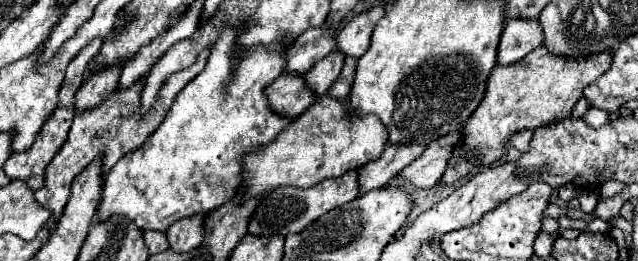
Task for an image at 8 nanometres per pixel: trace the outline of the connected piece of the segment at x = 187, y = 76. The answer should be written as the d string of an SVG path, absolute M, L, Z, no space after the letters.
M203 52L203 56L199 56L199 60L191 68L185 68L185 70L179 70L177 74L173 74L171 80L167 80L163 84L163 88L157 96L157 102L143 116L139 116L139 88L143 88L143 80L141 80L141 84L135 84L137 88L127 88L127 92L113 92L111 100L107 100L107 104L101 104L97 108L97 112L87 112L87 116L73 118L73 126L69 130L67 142L61 146L61 150L55 154L55 158L47 164L45 184L41 190L35 192L35 200L51 212L51 218L47 222L51 232L55 230L55 224L61 216L61 210L67 204L73 178L87 164L91 164L97 158L101 160L101 174L107 174L107 170L113 168L113 164L117 164L117 160L121 160L125 154L137 150L157 130L157 126L165 120L175 96L183 90L183 86L205 68L207 58L209 58L209 52Z

